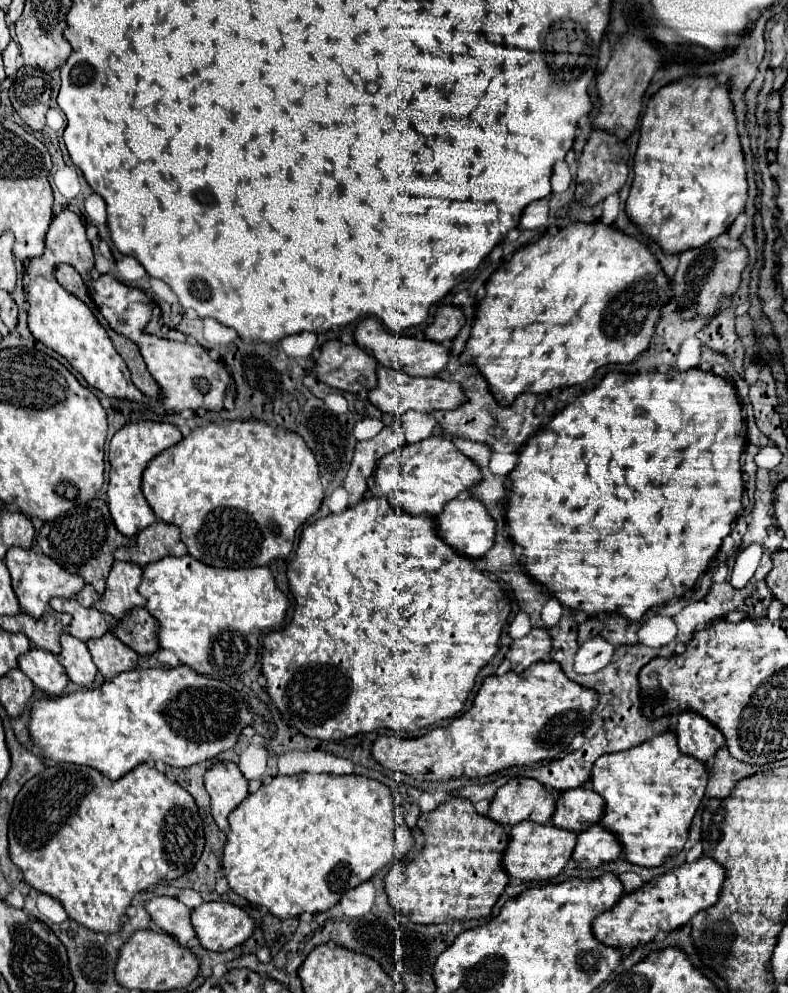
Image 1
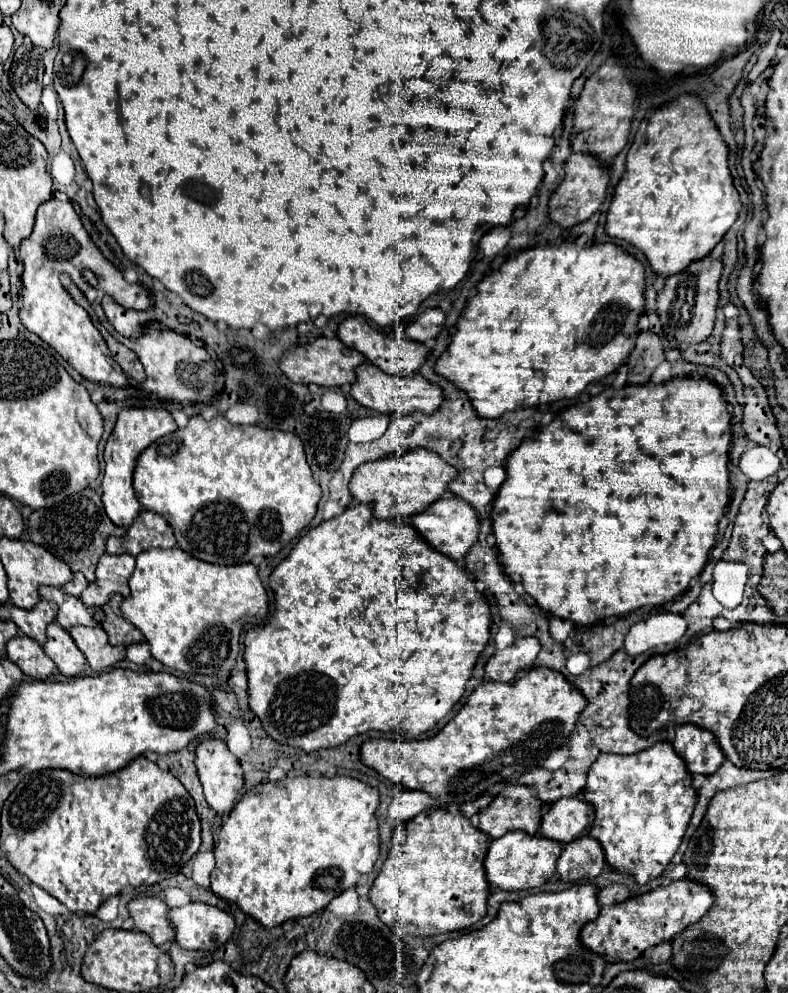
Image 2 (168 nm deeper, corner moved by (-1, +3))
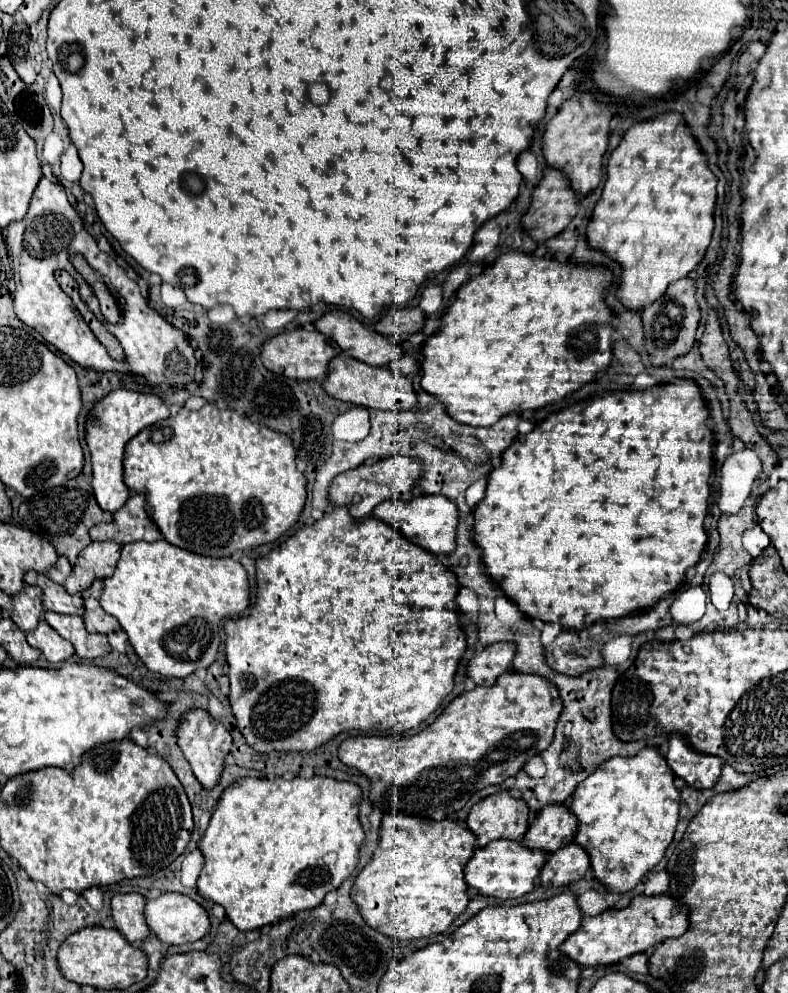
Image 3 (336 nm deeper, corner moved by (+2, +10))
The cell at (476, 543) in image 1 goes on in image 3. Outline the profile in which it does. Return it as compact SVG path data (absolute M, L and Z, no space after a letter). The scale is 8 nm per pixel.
M420 495L410 501L384 501L374 509L374 515L378 519L388 521L394 525L404 537L408 537L412 543L428 549L436 555L448 555L456 549L456 529L458 529L458 507L448 497L442 495Z

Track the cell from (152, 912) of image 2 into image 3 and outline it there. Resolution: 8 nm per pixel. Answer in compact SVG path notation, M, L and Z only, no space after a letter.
M120 893L112 897L112 919L116 921L116 929L132 945L140 945L150 935L144 907L146 897L140 893Z

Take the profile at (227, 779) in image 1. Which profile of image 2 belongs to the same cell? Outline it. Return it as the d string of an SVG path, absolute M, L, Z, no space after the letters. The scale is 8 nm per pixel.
M203 738L197 744L197 750L195 750L195 766L197 766L199 780L203 784L203 794L205 794L207 804L219 816L227 816L231 812L231 808L237 804L237 800L241 796L241 790L243 790L243 770L239 766L239 760L231 754L225 740Z

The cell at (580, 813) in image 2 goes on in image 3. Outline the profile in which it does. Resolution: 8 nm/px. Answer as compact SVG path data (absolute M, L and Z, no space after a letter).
M550 803L538 811L524 835L524 845L532 849L556 851L574 841L578 817L562 803Z

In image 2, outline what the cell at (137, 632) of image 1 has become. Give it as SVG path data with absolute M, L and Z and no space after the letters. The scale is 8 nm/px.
M111 594L111 596L109 596L109 602L103 606L105 620L101 622L101 628L107 632L109 642L111 642L113 646L129 646L129 644L143 642L143 634L137 632L135 626L131 626L129 622L125 622L121 616L115 614L113 602L115 602L115 604L121 602L121 596L119 596L119 594Z

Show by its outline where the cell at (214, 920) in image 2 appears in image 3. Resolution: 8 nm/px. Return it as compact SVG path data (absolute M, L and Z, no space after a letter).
M164 893L146 903L146 921L154 935L168 945L192 943L210 933L208 911L182 893Z

